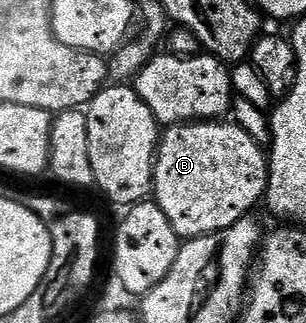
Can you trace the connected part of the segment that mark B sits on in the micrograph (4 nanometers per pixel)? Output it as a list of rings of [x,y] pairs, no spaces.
[[[231,119],[213,121],[188,121],[162,130],[159,152],[155,155],[155,179],[153,200],[165,211],[165,219],[173,223],[173,231],[181,239],[208,237],[210,233],[220,233],[242,217],[252,212],[255,204],[264,200],[267,192],[269,157],[264,146],[249,135]]]

